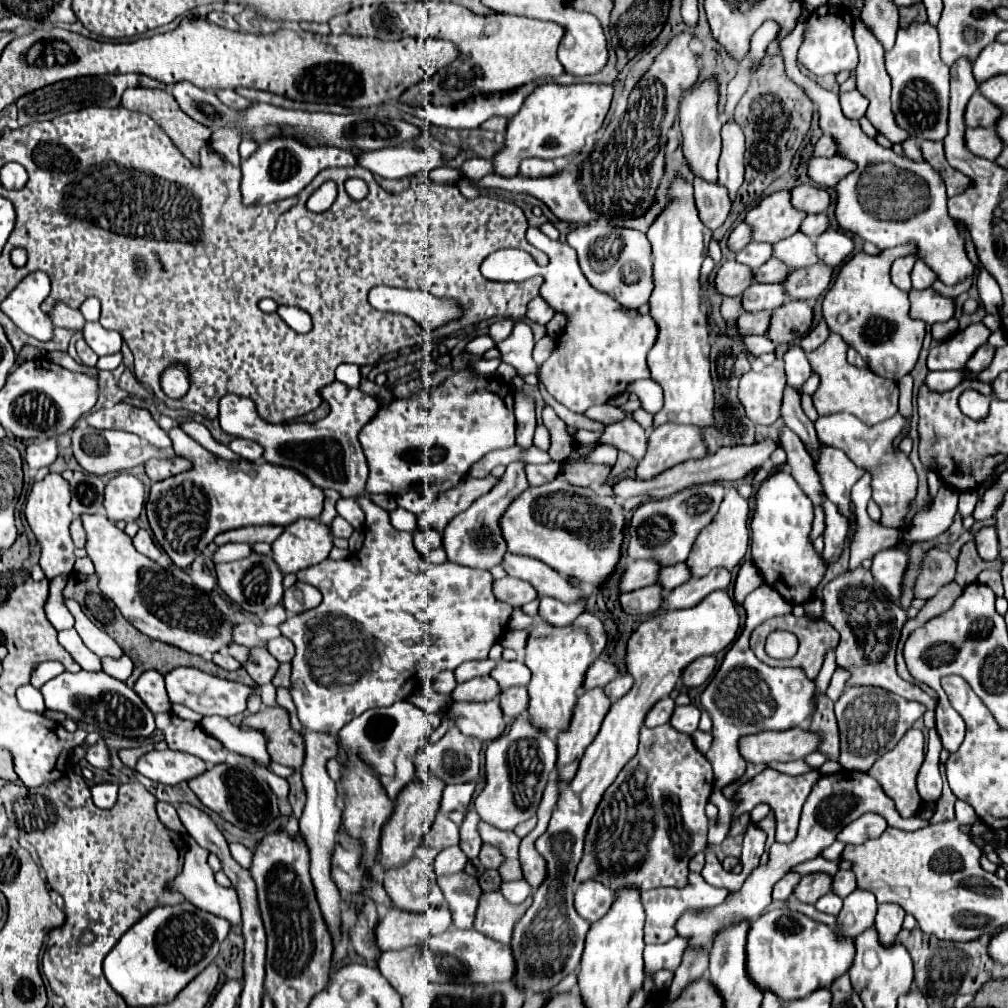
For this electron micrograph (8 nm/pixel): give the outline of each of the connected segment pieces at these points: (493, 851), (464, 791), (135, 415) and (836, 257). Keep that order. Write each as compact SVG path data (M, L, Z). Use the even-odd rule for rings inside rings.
M483 844L481 846L481 854L479 854L479 860L483 862L483 866L489 870L489 868L499 868L505 860L505 856L499 852L497 846L491 846L491 844Z
M463 782L463 784L449 784L443 792L443 800L441 800L441 812L453 812L453 810L461 810L465 812L471 796L477 788L477 782Z
M119 402L113 408L101 408L97 412L87 414L87 424L93 428L133 432L133 434L145 438L147 442L151 442L155 448L171 446L167 432L159 428L159 424L151 418L149 410L135 408L125 402Z
M827 230L815 240L815 246L821 260L833 268L841 266L855 250L855 242L845 232L839 230Z

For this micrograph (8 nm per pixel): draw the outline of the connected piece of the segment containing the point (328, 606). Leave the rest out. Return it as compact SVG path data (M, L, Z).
M359 496L359 498L355 498L355 502L365 512L365 528L371 528L365 534L363 548L357 554L351 554L349 558L343 558L343 560L331 560L331 558L327 558L327 560L319 562L317 566L311 566L311 568L307 568L303 572L297 572L297 580L299 582L307 582L307 584L319 588L319 592L323 594L323 602L317 608L309 610L309 612L303 612L303 614L297 614L297 616L289 616L281 624L281 634L287 636L295 644L295 648L297 648L297 654L295 654L295 658L291 662L293 668L291 668L291 686L289 686L293 704L297 708L297 718L303 724L305 730L317 730L317 732L329 732L329 734L337 734L347 722L351 722L351 718L363 714L369 708L391 706L393 702L407 700L415 692L415 686L419 684L417 674L419 674L423 662L435 662L435 672L441 672L441 670L455 670L459 664L463 664L467 660L487 658L489 648L495 642L499 642L501 634L507 628L509 616L513 612L513 606L507 606L505 602L499 602L495 598L495 594L491 590L491 582L495 582L495 578L491 576L491 572L473 570L473 568L467 568L467 566L461 566L461 564L453 564L453 562L445 562L445 564L433 566L429 560L421 558L421 554L415 550L411 532L401 532L401 530L395 530L391 526L389 514L383 508L379 508L377 504L373 504L367 496Z

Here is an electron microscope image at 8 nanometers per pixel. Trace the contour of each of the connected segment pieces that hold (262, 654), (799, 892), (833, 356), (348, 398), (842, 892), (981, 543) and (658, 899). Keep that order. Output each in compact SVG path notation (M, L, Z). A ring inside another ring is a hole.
M253 646L253 648L249 648L249 660L243 664L243 668L247 670L247 674L259 684L259 686L263 686L263 684L267 684L267 682L271 682L271 678L275 676L275 672L277 672L277 666L279 666L279 662L275 662L275 658L269 654L269 650L267 648L263 648L263 646Z
M815 872L801 878L799 886L795 888L795 896L803 904L815 904L829 890L831 890L831 876L825 872Z
M831 334L823 346L819 346L815 352L807 354L809 364L813 366L813 372L821 376L819 390L813 394L813 404L819 412L819 416L829 416L837 412L849 412L857 416L867 426L875 426L887 418L893 418L897 414L897 384L873 374L869 368L855 368L847 362L847 344L839 334Z
M333 382L320 390L323 401L330 406L329 416L313 424L269 424L259 418L251 398L227 394L219 402L218 420L221 429L231 436L247 438L263 446L263 460L275 466L287 466L301 472L317 488L333 488L345 498L355 498L365 492L367 462L359 446L359 430L379 412L381 404L369 394L349 388L341 382ZM351 446L353 446L353 470L351 470Z
M839 870L833 876L833 892L839 894L841 898L849 896L855 888L857 888L857 882L855 882L855 874L851 870Z
M981 528L981 532L975 536L975 544L979 550L979 556L983 560L997 560L999 556L999 542L995 528Z
M693 872L689 874L689 884L683 890L677 890L677 888L655 888L655 890L643 892L643 906L645 906L645 914L647 914L645 944L669 942L671 938L677 936L675 934L675 922L679 920L679 916L683 912L687 912L687 910L693 910L693 912L711 910L711 908L719 906L725 898L727 898L727 890L707 884L701 874L693 874Z

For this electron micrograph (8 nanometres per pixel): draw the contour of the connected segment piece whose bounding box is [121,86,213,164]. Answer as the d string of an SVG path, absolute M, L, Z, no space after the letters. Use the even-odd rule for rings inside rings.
M137 86L137 88L129 88L129 90L123 94L121 104L123 104L123 108L127 108L127 110L135 110L135 112L145 112L145 114L149 114L149 116L165 130L165 134L173 140L173 144L185 154L185 158L189 158L193 164L199 162L199 150L209 142L213 130L207 128L207 126L203 126L203 124L199 124L199 122L195 122L195 120L189 118L187 114L183 114L181 108L177 106L177 102L175 102L175 98L173 98L171 92L167 92L167 90L149 90L149 88Z

